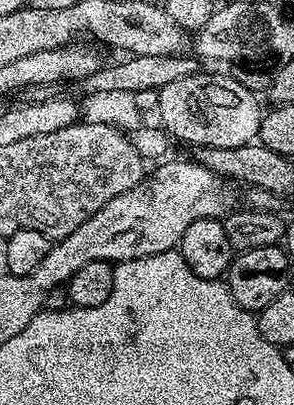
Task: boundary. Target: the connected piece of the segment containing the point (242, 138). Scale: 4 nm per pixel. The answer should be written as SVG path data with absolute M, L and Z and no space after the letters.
M202 71L177 79L158 90L162 128L176 142L188 141L191 147L241 147L258 138L264 110L259 109L256 90L237 83L234 75L223 71Z

